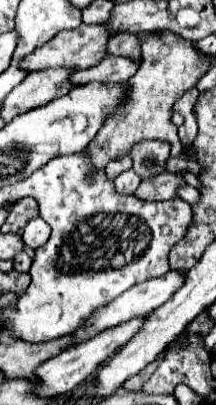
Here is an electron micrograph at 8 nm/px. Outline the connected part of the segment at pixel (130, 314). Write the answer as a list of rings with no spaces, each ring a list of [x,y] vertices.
[[[169,271],[165,273],[163,277],[157,277],[157,279],[149,279],[145,283],[137,283],[137,287],[131,287],[129,291],[121,293],[117,299],[113,299],[113,303],[109,303],[109,307],[101,307],[101,311],[97,311],[97,315],[93,315],[93,319],[89,319],[89,323],[85,323],[85,327],[79,327],[75,333],[73,333],[73,343],[71,345],[77,345],[77,343],[85,343],[89,341],[93,335],[101,333],[101,331],[107,331],[107,329],[113,329],[129,319],[135,319],[135,317],[147,317],[153,309],[157,309],[161,303],[165,303],[181,285],[185,283],[185,275],[183,273],[177,273],[177,271]]]

